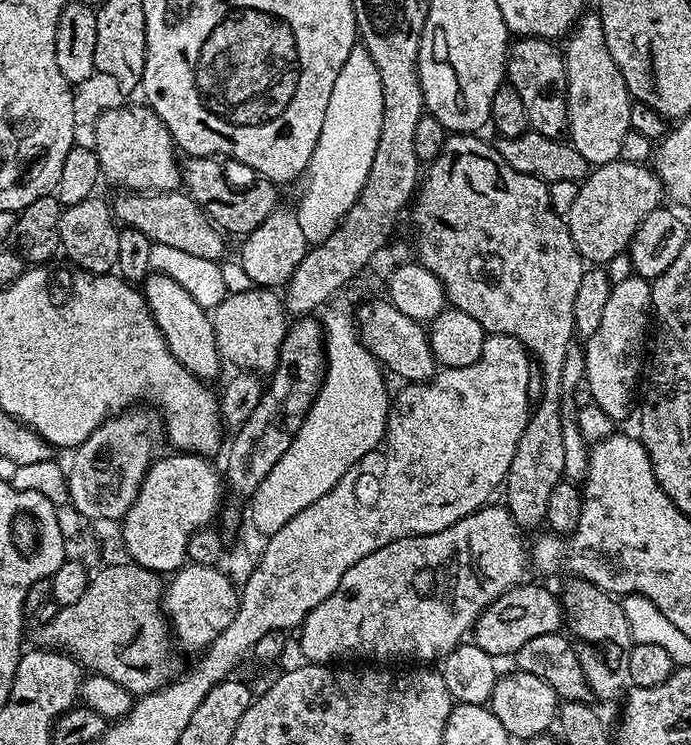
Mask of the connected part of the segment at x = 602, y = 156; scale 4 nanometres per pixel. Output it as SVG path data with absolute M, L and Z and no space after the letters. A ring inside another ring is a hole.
M585 11L577 20L566 43L568 45L563 45L562 51L568 71L567 139L590 166L619 160L622 138L626 138L632 127L631 108L634 101L628 95L628 87L624 84L614 58L610 58L599 11Z

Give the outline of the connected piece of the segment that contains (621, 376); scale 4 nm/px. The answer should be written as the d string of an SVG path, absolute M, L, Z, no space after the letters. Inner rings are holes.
M638 275L626 278L626 282L618 282L612 286L610 299L606 301L606 311L602 313L602 322L598 330L594 330L592 336L587 337L583 345L584 357L586 358L586 374L584 379L587 383L592 403L598 405L606 414L610 414L613 422L620 422L628 415L633 415L632 395L636 392L636 379L640 376L640 359L644 356L644 339L650 336L650 317L652 310L652 286L647 280Z

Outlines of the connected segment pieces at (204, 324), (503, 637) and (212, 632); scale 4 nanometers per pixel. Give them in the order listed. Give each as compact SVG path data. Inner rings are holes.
M161 272L149 274L143 282L142 291L150 314L174 358L178 358L180 365L199 380L212 382L220 372L222 361L211 315L202 306L198 306L198 302L194 302L194 298L190 298L190 294L178 286L178 282L166 278Z
M520 584L509 586L498 599L476 620L474 642L493 658L511 657L526 642L542 638L542 634L560 632L564 624L564 609L559 595L540 584Z
M185 563L184 567L171 573L172 580L163 585L162 607L168 617L170 631L175 643L188 652L199 653L207 649L234 622L234 614L240 605L240 592L228 581L219 567L207 568L201 564Z

